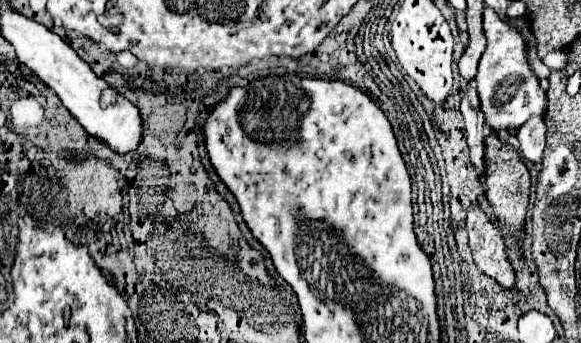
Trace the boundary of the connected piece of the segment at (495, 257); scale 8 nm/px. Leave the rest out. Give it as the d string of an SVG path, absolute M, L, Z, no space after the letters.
M472 205L468 209L466 229L470 235L470 249L472 249L476 267L488 277L502 281L504 287L512 287L514 271L512 271L512 265L508 263L502 235L494 229L490 219L478 205Z

